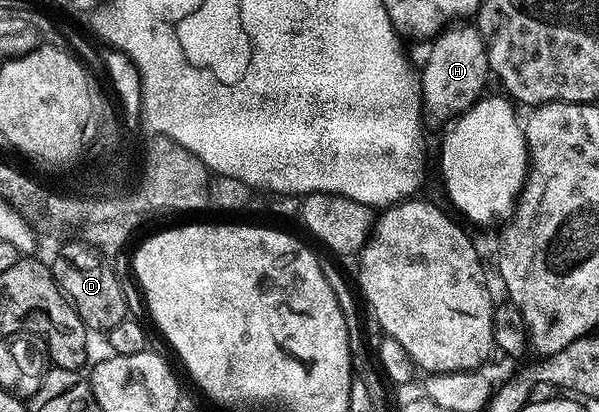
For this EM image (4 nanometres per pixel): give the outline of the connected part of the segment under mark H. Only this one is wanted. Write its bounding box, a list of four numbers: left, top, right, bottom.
[421,22,492,118]

